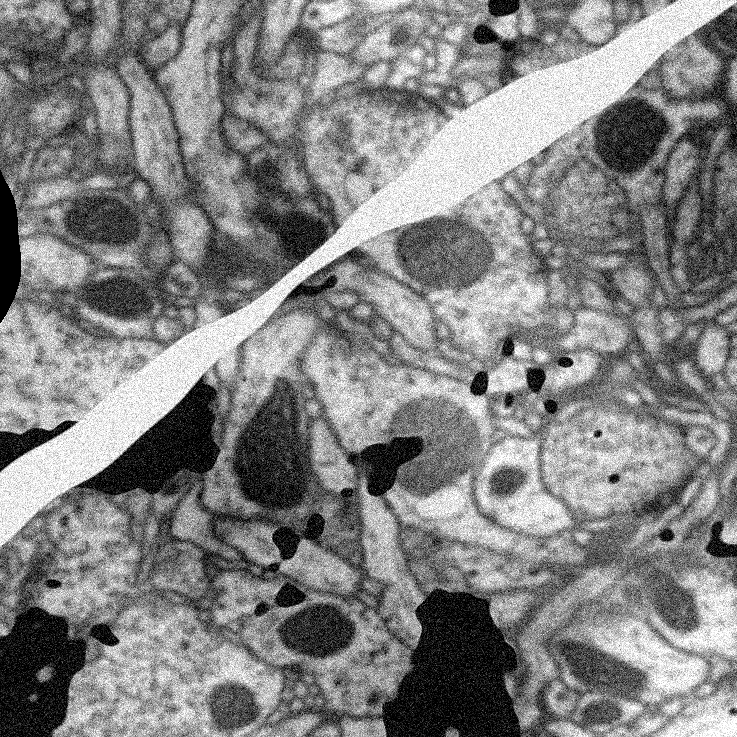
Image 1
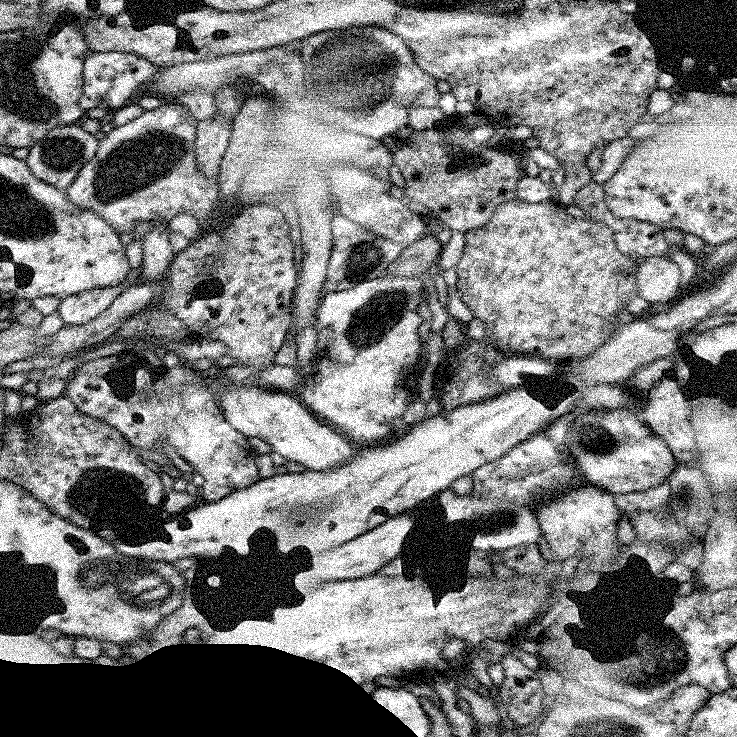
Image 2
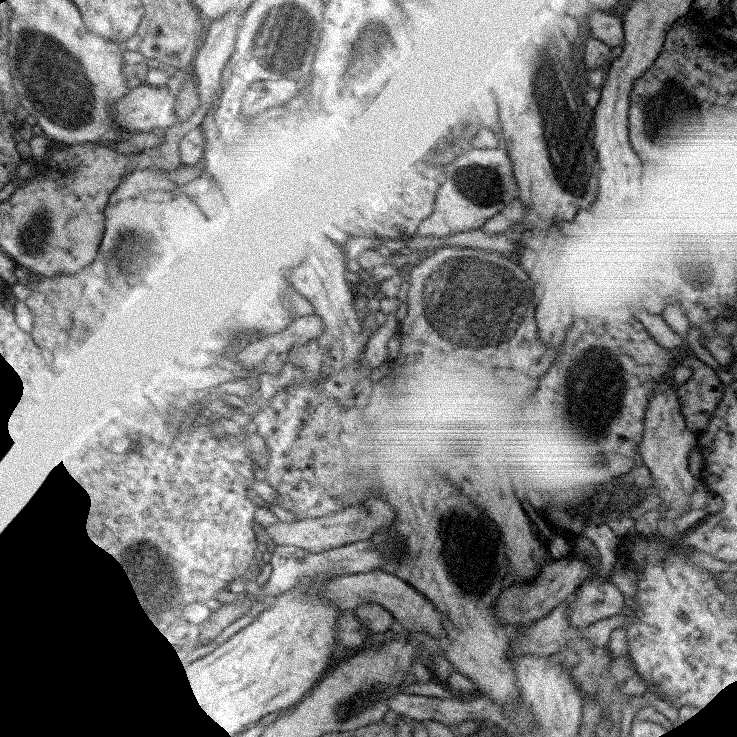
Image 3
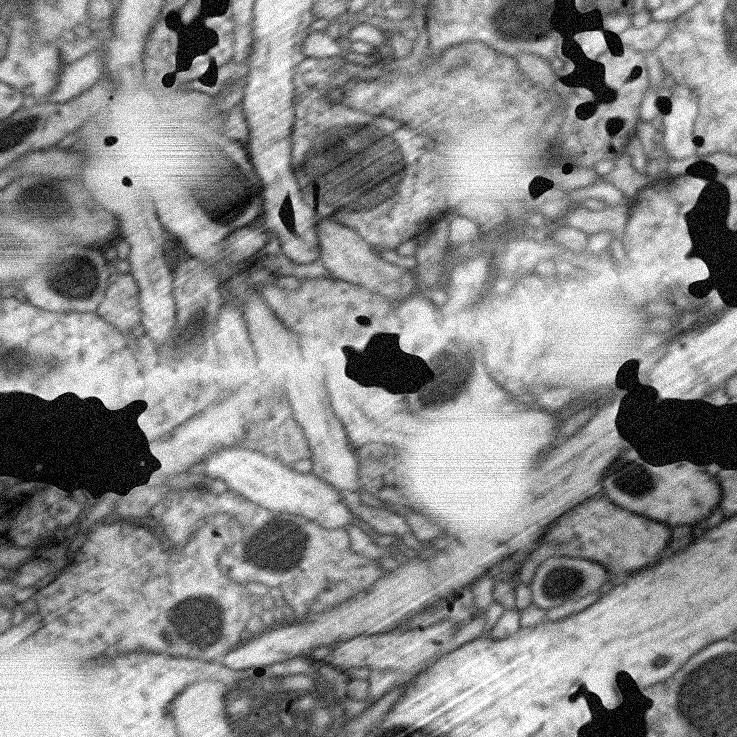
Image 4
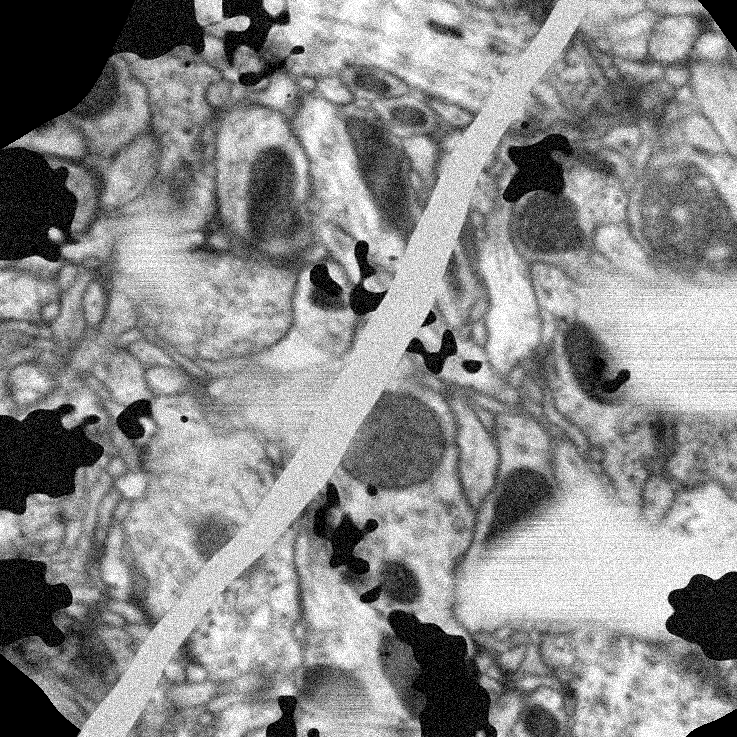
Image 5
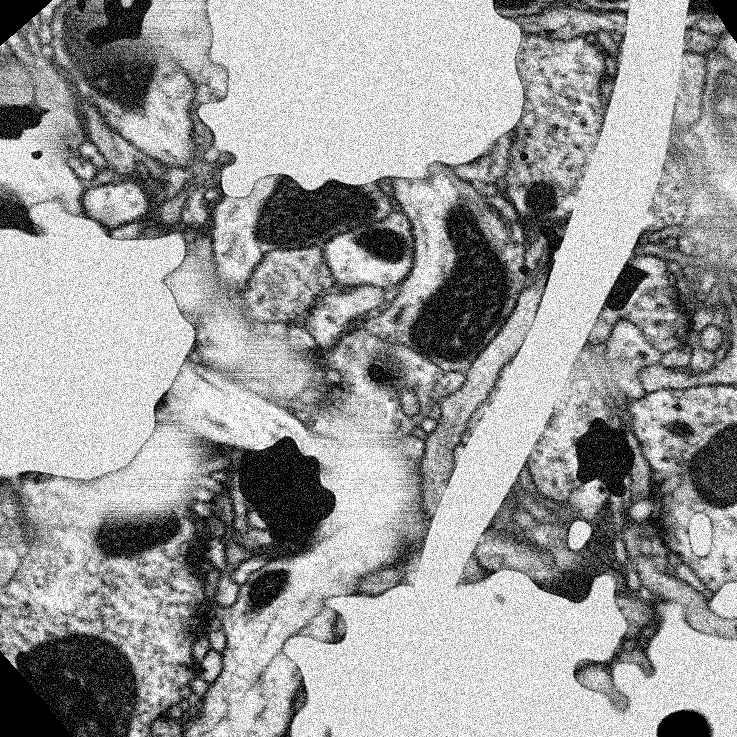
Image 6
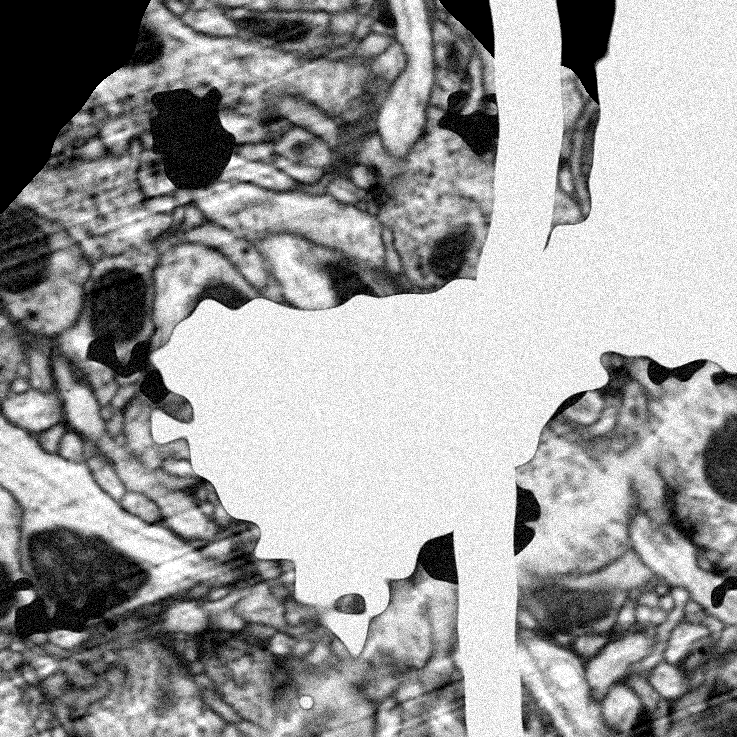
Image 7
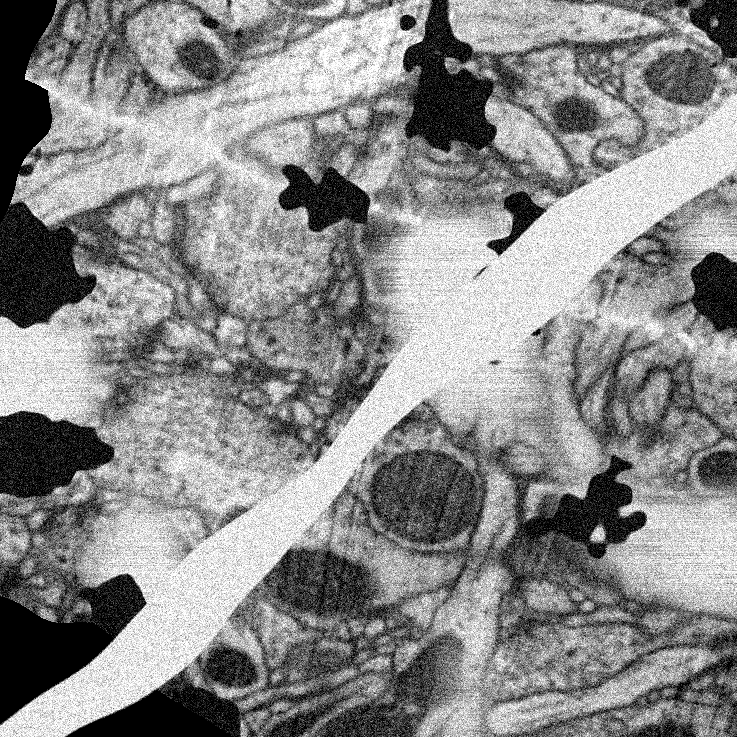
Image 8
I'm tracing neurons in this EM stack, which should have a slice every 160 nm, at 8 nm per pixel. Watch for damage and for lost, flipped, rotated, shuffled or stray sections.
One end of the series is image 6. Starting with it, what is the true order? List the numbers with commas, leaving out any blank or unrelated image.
6, 7, 3, 5, 1, 4, 8, 2

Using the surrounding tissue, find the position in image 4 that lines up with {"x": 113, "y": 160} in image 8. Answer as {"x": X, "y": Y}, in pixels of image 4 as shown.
{"x": 728, "y": 362}

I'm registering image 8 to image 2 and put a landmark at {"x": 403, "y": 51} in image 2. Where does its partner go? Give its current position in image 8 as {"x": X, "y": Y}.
{"x": 377, "y": 510}

